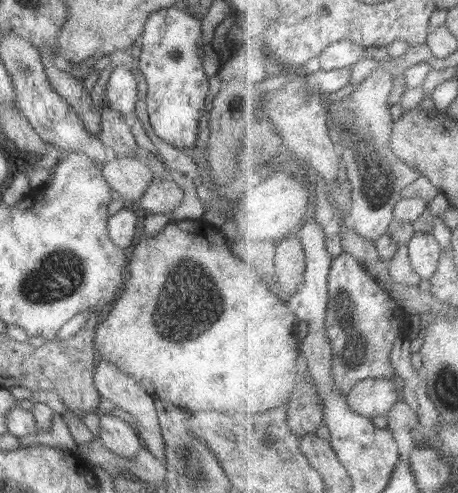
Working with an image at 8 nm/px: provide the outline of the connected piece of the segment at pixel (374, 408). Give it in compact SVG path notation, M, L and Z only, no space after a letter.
M374 377L358 383L348 394L355 412L369 418L387 417L402 400L402 393L392 379Z

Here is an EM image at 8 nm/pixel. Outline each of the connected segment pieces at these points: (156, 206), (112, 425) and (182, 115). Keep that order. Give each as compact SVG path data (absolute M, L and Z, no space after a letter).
M154 177L135 207L142 214L170 214L183 201L184 192L171 178Z
M110 413L99 416L99 428L97 437L108 450L119 457L135 459L143 447L134 428Z
M181 5L162 8L148 16L142 35L135 44L141 46L139 69L146 79L146 108L155 133L164 142L176 148L190 151L198 139L200 108L205 104L211 79L204 73L203 50L198 41L202 39L202 24L198 16L188 13Z

